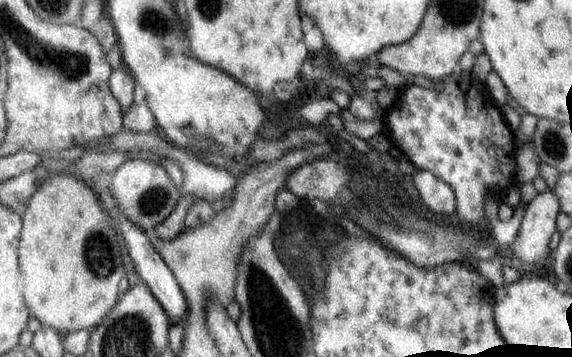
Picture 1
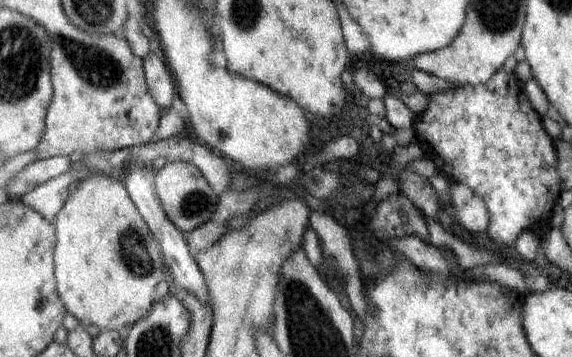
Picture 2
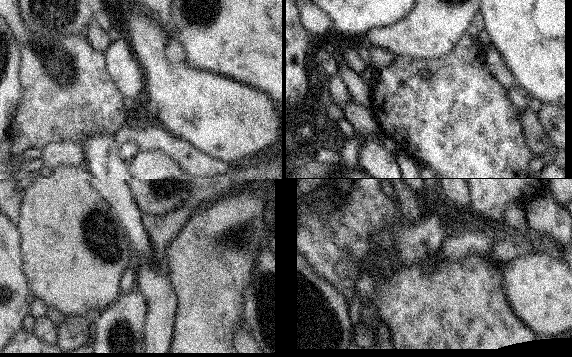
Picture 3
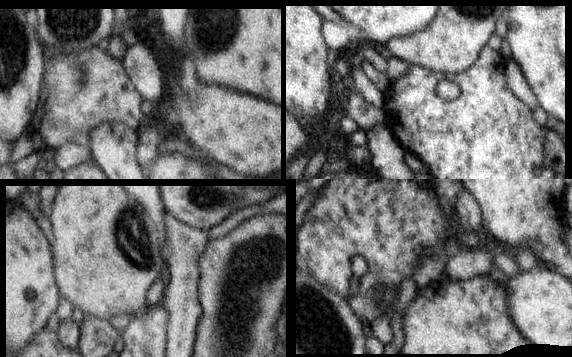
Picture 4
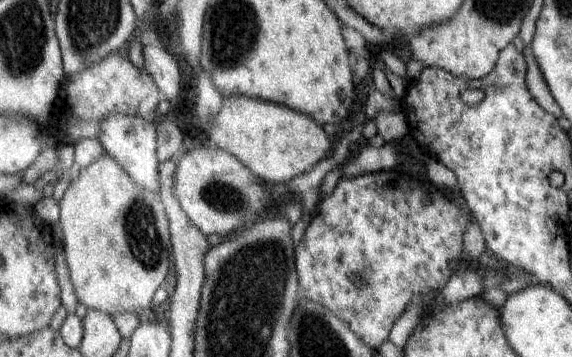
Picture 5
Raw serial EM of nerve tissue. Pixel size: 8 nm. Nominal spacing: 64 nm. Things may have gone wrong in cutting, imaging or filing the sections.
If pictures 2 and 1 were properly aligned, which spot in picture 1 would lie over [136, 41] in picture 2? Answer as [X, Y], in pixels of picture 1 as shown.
[98, 37]

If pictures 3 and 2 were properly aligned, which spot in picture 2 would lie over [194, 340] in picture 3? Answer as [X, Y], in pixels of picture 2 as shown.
[225, 355]

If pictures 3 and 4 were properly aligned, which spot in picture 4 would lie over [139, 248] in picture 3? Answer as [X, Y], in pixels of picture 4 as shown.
[168, 260]

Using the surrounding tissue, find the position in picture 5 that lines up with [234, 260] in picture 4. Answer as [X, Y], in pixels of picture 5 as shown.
[240, 263]

